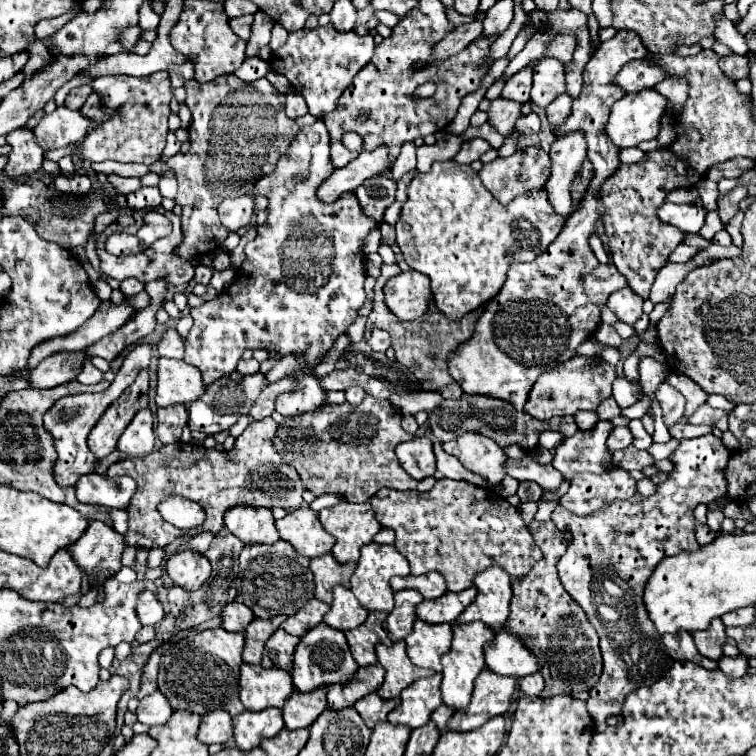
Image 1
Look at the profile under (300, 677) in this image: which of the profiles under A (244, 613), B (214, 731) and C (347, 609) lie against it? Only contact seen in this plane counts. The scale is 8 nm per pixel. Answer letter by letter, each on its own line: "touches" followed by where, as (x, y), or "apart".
A: apart
B: apart
C: touches (333, 627)

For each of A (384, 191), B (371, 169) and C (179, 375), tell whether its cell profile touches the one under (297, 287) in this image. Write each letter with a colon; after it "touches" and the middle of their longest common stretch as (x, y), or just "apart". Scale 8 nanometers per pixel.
A: touches (363, 209)
B: touches (320, 184)
C: touches (197, 368)

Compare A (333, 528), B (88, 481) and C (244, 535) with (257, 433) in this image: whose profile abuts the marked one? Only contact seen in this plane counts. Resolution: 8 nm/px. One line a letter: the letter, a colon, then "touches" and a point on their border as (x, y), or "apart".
A: apart
B: touches (135, 491)
C: touches (239, 505)

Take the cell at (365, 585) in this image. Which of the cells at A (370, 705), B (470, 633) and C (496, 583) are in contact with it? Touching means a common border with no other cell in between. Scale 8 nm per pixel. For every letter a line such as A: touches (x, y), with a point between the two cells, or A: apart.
A: apart
B: apart
C: apart

